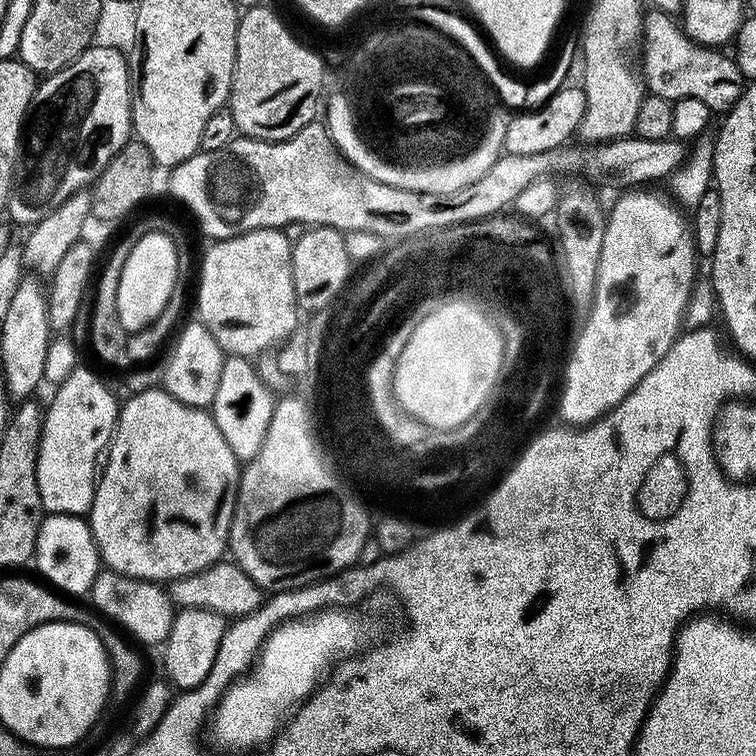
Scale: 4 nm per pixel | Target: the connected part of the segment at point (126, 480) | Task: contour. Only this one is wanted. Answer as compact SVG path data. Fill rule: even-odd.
M163 387L125 401L98 476L90 513L92 536L101 561L111 571L139 580L171 582L208 568L225 555L242 468L205 409L178 402Z

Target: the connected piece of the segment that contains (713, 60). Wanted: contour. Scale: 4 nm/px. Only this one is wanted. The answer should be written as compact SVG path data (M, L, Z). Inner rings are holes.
M652 10L644 18L642 37L642 79L647 91L653 96L661 96L673 102L682 98L702 98L714 114L726 114L742 98L746 87L746 77L738 70L731 55L723 56L723 51L696 44L683 32L667 12Z

